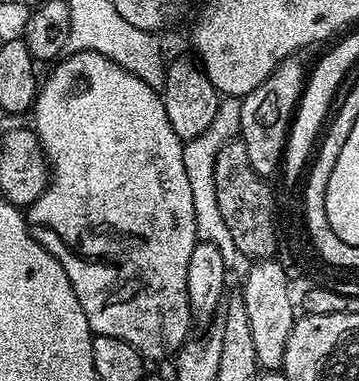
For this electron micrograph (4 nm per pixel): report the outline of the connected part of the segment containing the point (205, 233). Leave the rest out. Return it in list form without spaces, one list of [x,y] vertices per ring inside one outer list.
[[[235,97],[223,98],[218,113],[210,127],[198,135],[194,140],[185,142],[183,149],[183,166],[186,170],[186,179],[189,180],[190,192],[193,194],[195,231],[197,240],[213,243],[222,252],[223,262],[233,273],[243,274],[248,265],[248,259],[236,248],[226,223],[223,222],[222,213],[218,208],[218,197],[214,188],[214,163],[217,153],[224,144],[233,140],[241,127],[241,100]]]

